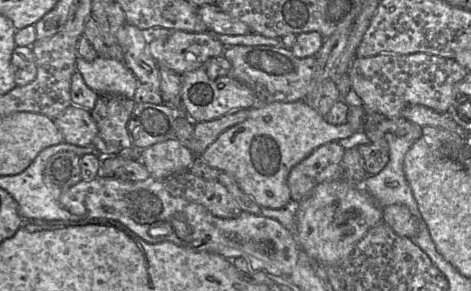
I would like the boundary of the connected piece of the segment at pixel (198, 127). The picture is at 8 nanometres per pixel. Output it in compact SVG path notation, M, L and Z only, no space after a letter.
M244 108L221 117L193 123L193 140L189 149L195 156L200 156L226 129L250 117L252 108Z

